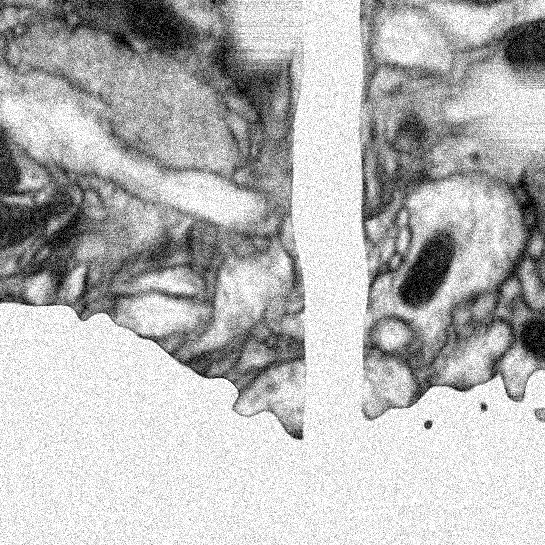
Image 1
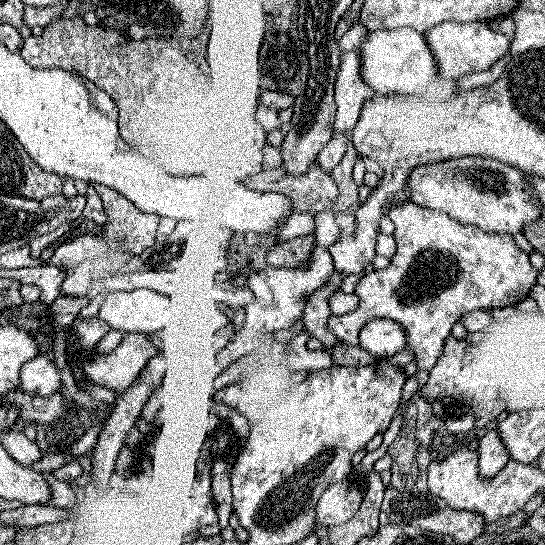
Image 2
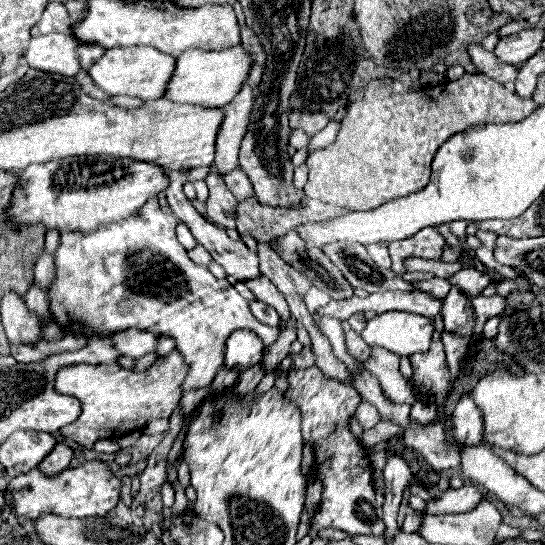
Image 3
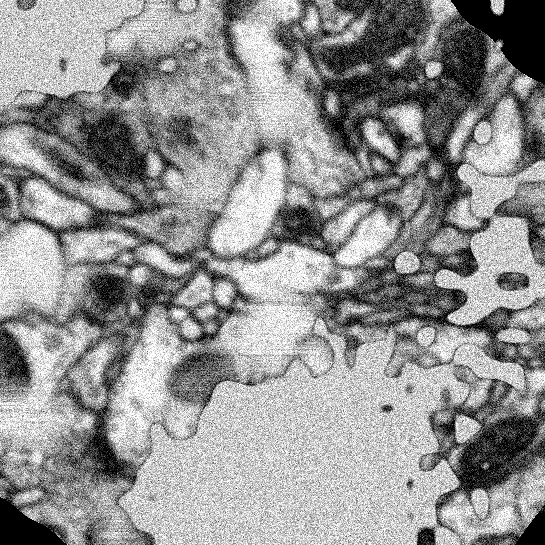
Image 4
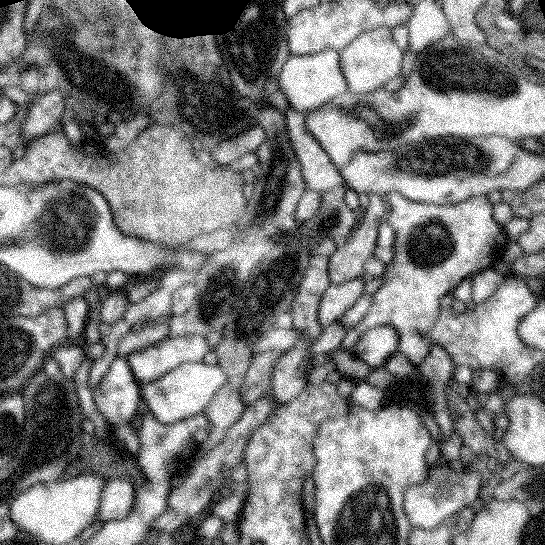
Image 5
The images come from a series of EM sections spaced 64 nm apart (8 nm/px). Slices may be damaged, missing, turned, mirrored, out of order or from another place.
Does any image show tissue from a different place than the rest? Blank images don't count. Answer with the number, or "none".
none

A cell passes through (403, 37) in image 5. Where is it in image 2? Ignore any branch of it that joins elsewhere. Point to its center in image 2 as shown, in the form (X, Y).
(505, 26)

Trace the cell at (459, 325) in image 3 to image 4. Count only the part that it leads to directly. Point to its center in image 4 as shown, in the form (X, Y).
(376, 134)

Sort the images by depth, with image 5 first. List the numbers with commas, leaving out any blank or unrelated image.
5, 3, 2, 1, 4

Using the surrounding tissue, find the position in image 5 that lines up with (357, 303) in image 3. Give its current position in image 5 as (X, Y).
(232, 342)

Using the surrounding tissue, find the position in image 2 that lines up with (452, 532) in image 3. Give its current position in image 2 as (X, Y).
(29, 490)

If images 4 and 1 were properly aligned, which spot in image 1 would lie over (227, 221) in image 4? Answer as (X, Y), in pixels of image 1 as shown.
(244, 193)

